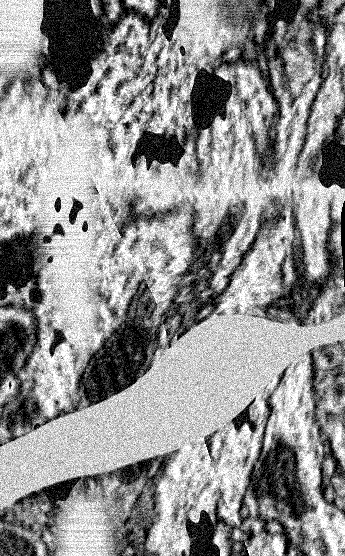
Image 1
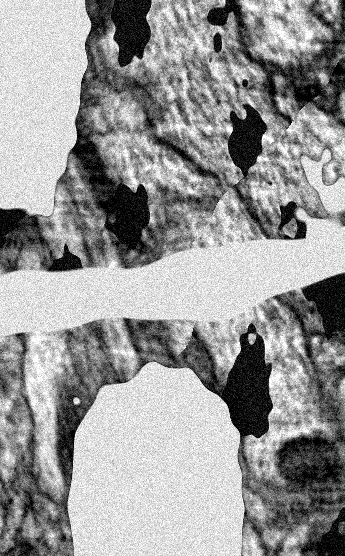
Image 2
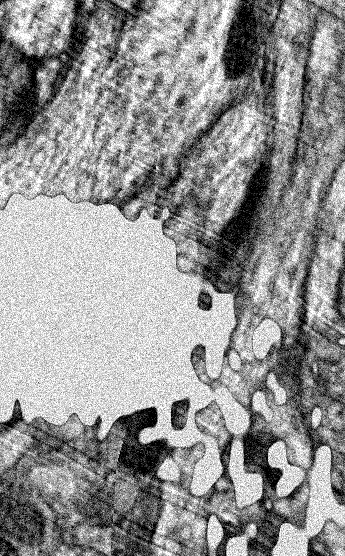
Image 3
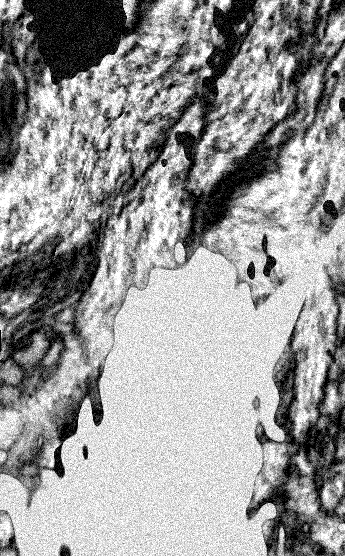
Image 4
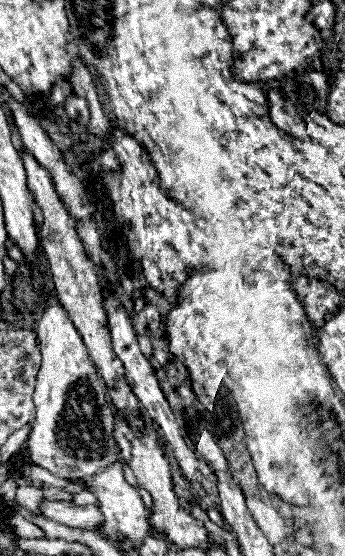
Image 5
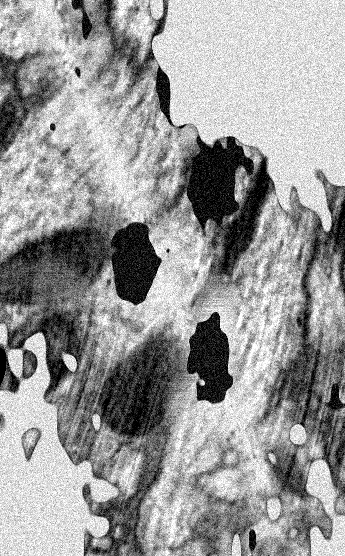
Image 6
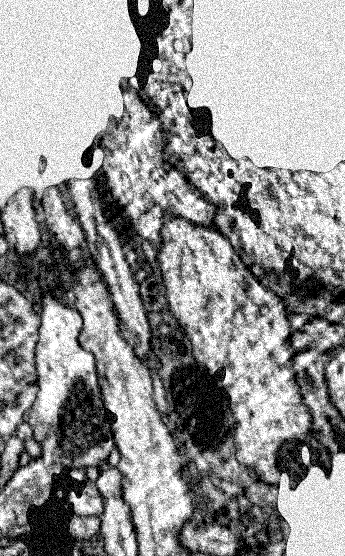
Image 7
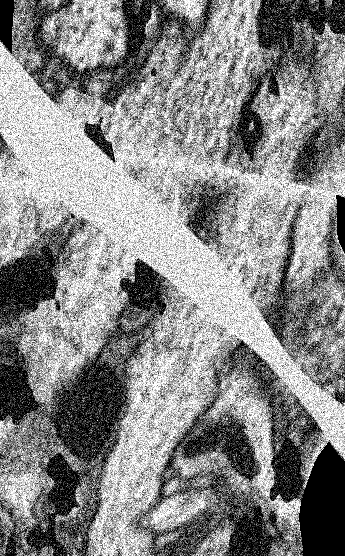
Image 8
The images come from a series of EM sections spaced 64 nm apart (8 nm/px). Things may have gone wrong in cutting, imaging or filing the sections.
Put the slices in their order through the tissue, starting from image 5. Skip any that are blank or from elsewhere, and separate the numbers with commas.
5, 2, 7, 1, 3, 8, 6, 4

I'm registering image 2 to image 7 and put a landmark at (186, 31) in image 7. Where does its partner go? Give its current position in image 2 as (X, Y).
(174, 5)

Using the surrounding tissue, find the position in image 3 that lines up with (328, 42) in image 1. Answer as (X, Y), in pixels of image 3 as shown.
(306, 67)

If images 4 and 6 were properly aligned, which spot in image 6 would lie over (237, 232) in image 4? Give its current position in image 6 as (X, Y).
(259, 254)

